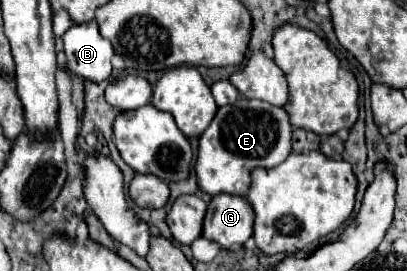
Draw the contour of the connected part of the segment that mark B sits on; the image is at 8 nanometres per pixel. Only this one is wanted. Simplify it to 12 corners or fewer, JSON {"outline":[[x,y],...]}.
{"outline":[[95,21],[65,35],[67,69],[89,81],[111,75],[113,45]]}

